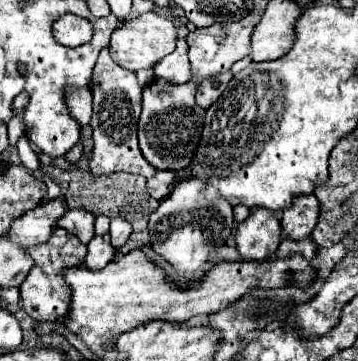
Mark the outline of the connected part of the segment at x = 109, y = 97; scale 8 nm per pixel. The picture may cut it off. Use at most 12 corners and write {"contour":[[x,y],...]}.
{"contour":[[103,48],[91,78],[93,174],[157,170],[137,146],[141,86]]}

